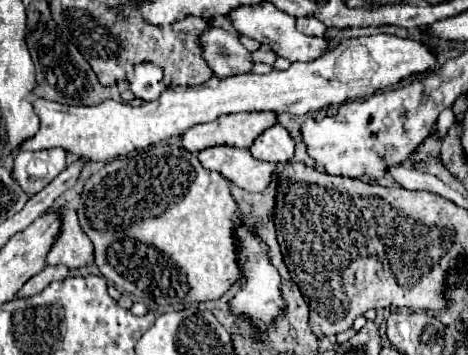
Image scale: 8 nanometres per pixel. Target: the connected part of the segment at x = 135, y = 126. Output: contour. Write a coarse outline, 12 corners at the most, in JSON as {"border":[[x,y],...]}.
{"border":[[351,38],[289,70],[211,78],[129,106],[35,100],[19,150],[89,162],[239,112],[309,114],[435,66],[429,46]]}

